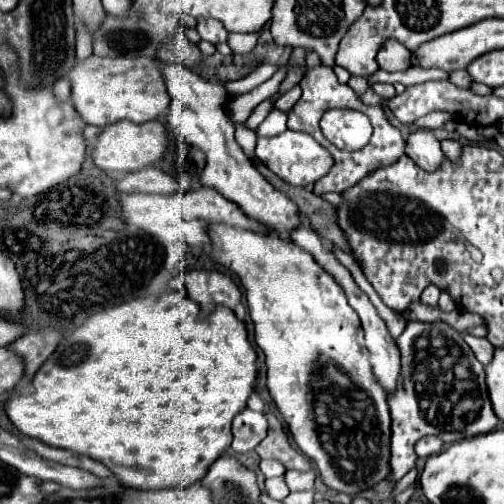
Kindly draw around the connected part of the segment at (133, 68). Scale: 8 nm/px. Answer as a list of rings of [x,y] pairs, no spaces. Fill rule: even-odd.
[[[89,56],[87,60],[79,62],[73,72],[69,74],[71,80],[71,100],[75,110],[87,124],[105,128],[119,120],[131,122],[147,122],[157,120],[169,108],[169,96],[163,72],[159,70],[159,60],[151,60],[147,56],[129,58],[129,56],[115,56],[115,58],[99,58]]]

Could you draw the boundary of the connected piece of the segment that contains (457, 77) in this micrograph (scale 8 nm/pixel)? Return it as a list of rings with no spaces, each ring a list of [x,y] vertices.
[[[455,70],[455,72],[451,72],[449,80],[453,84],[457,84],[459,88],[469,88],[473,84],[473,78],[467,74],[467,70]]]

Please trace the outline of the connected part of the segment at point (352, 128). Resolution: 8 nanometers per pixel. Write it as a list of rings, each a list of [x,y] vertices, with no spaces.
[[[327,110],[321,118],[323,136],[343,150],[357,150],[371,138],[371,124],[357,110]]]

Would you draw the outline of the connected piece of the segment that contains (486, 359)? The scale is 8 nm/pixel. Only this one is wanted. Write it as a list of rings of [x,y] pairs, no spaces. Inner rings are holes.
[[[465,334],[465,338],[481,364],[489,364],[493,360],[495,348],[491,346],[491,342],[487,338],[477,338],[477,336],[469,336],[469,334]]]

